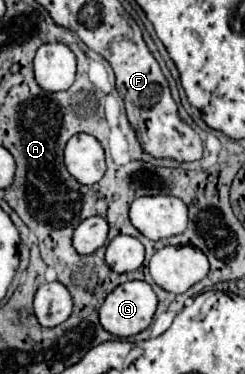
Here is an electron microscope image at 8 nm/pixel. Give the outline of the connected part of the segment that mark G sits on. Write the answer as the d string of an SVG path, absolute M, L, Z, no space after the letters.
M145 280L119 284L99 310L101 326L121 338L143 332L155 314L157 296Z

